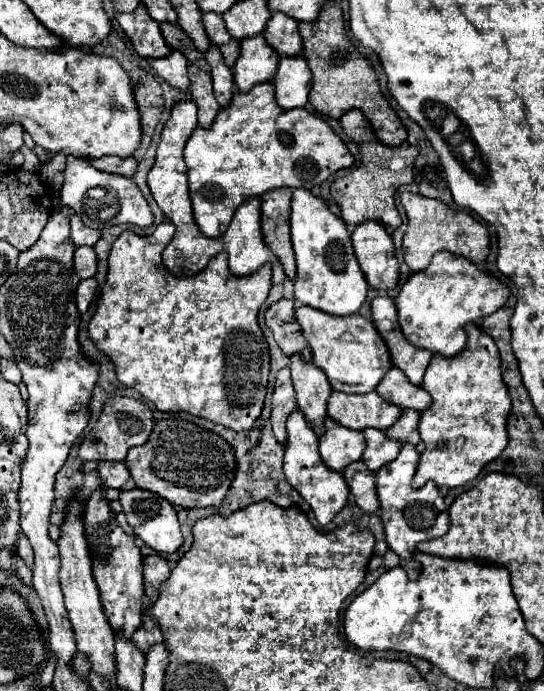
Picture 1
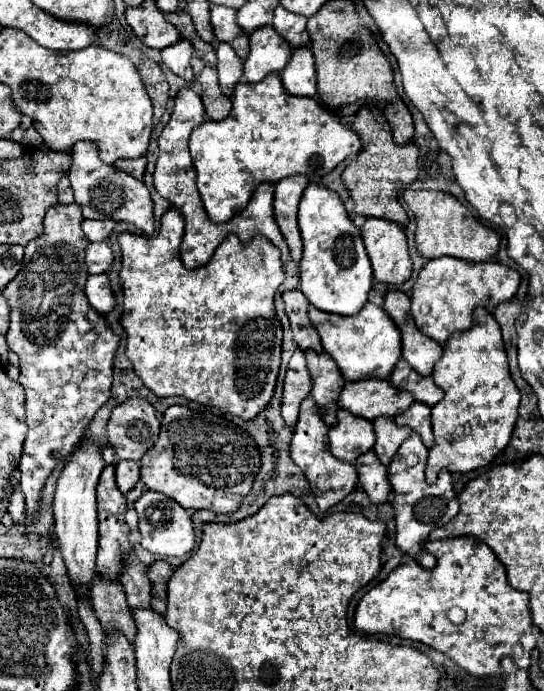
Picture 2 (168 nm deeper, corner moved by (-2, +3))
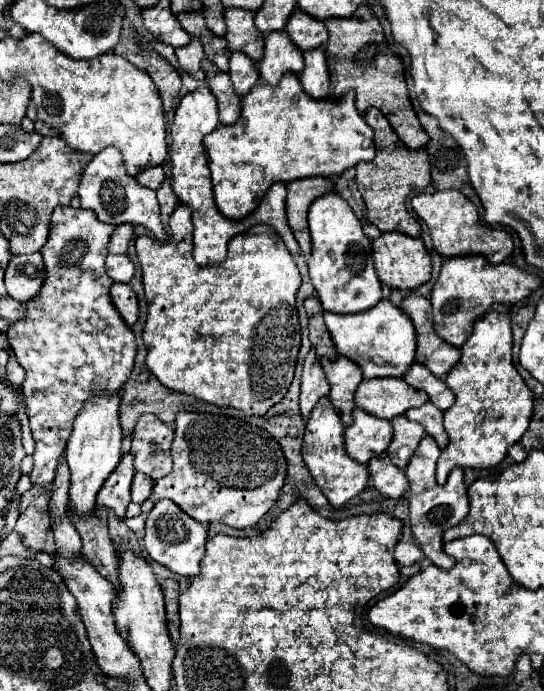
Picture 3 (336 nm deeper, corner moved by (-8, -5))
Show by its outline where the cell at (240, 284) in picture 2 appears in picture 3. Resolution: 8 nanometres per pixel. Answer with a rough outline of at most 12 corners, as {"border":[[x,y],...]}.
{"border":[[267,225],[199,267],[135,241],[147,367],[247,415],[285,397],[297,265]]}

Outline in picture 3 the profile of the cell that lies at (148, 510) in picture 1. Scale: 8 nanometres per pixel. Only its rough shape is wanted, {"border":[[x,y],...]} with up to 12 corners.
{"border":[[169,499],[145,523],[149,557],[193,577],[207,527]]}

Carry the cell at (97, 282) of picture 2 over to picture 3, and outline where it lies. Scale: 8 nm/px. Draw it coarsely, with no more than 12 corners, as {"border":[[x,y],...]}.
{"border":[[113,283],[115,309],[131,327],[137,321],[139,305],[133,289]]}

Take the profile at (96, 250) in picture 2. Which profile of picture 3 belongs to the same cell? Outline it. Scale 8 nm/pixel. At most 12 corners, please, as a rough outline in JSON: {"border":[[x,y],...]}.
{"border":[[107,255],[107,275],[129,283],[135,265],[125,255]]}

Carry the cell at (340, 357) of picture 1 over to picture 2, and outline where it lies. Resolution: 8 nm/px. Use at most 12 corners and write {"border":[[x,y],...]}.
{"border":[[367,303],[341,317],[311,305],[323,349],[347,381],[387,379],[399,329]]}

